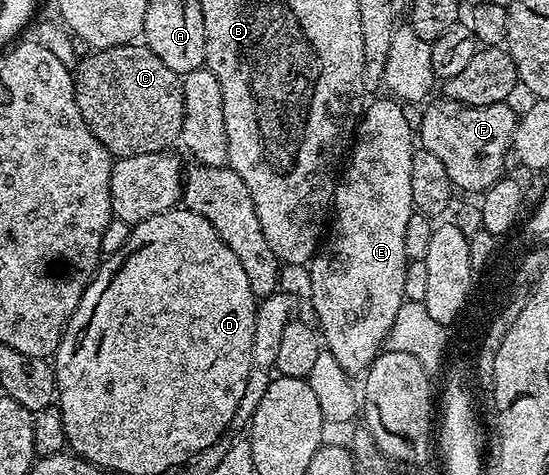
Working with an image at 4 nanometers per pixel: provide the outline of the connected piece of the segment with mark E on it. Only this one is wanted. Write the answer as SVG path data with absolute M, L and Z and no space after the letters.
M389 100L374 101L371 105L369 102L365 106L356 130L356 140L353 142L352 152L349 154L348 164L345 166L345 169L347 168L346 174L343 177L341 174L340 184L334 191L334 204L332 206L334 226L332 226L332 221L324 244L315 253L313 261L308 266L310 278L312 279L312 307L318 316L316 325L324 342L325 352L336 355L336 361L340 363L340 367L344 367L347 373L351 375L358 375L358 372L361 374L363 371L368 370L374 360L378 358L379 353L383 352L388 331L392 331L392 323L396 323L396 311L400 311L403 301L406 300L404 295L404 271L408 264L408 258L404 251L404 227L408 227L408 219L416 211L412 203L412 155L416 148L416 137L412 132L412 121L410 125L405 111L402 110L405 108L397 100Z

